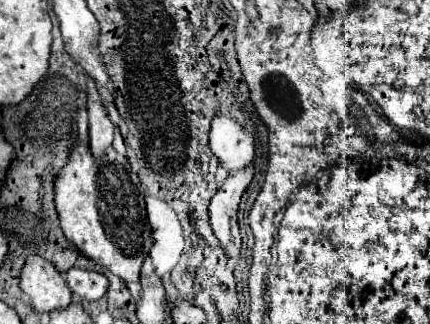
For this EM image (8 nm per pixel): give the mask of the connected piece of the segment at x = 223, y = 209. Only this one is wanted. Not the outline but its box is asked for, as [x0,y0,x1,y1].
[210,167,254,259]

